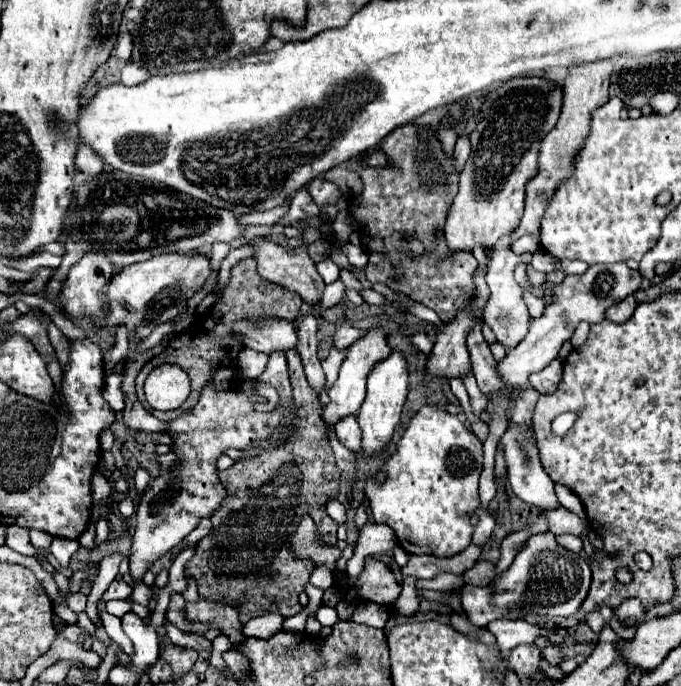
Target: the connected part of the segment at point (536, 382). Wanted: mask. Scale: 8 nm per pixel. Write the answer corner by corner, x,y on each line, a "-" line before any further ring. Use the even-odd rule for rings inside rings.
532,374
530,386
536,388
540,394
552,394
560,384
562,374

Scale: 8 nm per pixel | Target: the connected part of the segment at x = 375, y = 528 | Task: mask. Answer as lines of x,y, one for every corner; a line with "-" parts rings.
366,522
362,526
357,541
354,556
348,560
346,566
350,578
357,578
360,575
370,554
382,554
396,546
394,532
386,524
374,524
374,522

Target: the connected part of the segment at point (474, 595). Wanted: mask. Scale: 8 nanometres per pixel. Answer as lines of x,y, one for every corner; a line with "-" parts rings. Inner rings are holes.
536,534
530,536
526,548
516,554
512,566
500,574
490,588
470,586
462,588
462,606
474,626
486,626
496,618
516,620
526,612
550,614
550,616
572,616
578,612
578,606
588,594
590,588
590,566
576,552
570,552
554,542
554,534
-
490,604
494,610
490,610

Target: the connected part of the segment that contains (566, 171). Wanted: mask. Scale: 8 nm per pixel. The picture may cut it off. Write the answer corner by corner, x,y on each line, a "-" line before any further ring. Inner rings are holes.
592,62
586,66
574,66
570,68
568,78
564,80
564,104
562,104
562,114
554,126
552,132
546,134
540,146
540,172
534,180
526,184
526,202
524,202
524,214
520,218
520,224
512,230
512,240
520,238
522,234
528,232
538,232
540,228
540,218
546,210
546,204
550,202
552,194
558,190
558,186
574,174
574,160
576,154
584,148
586,138
590,134
590,116
596,108
604,106
608,102
608,84
610,84
610,74
612,74
614,64
612,62

